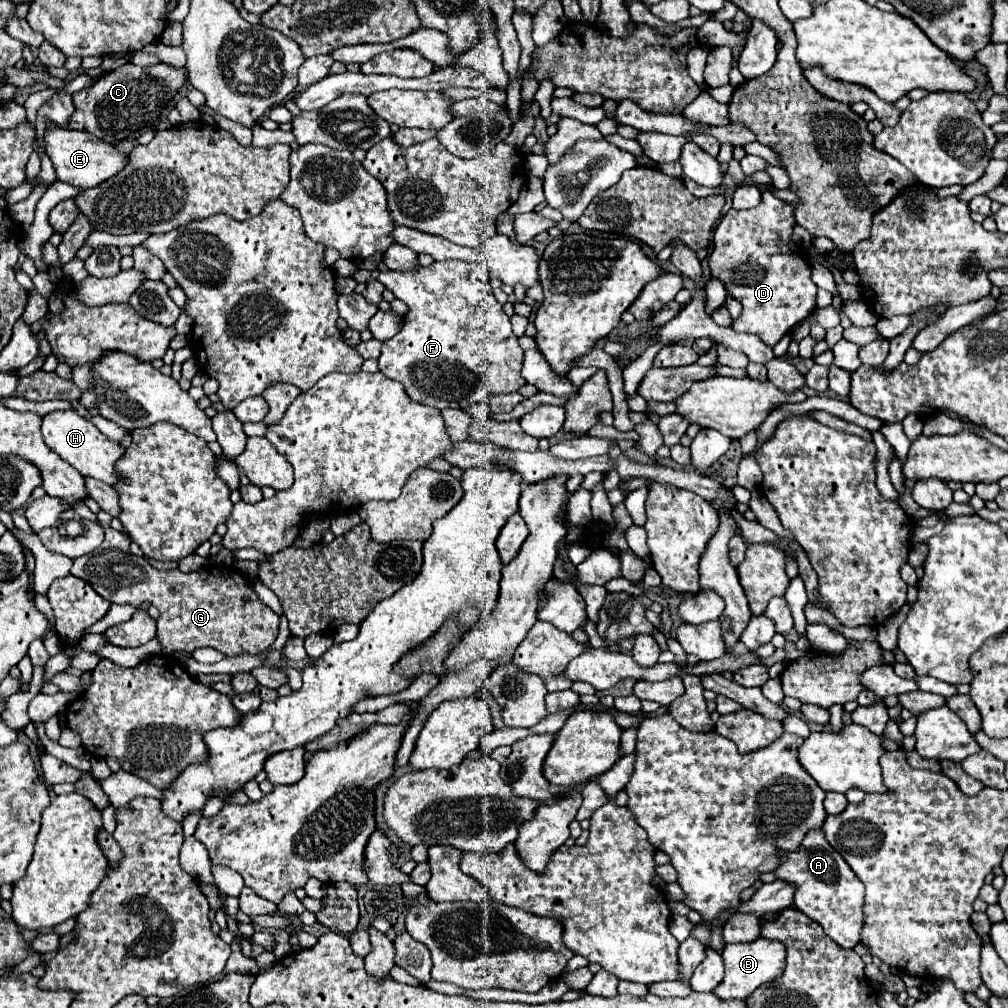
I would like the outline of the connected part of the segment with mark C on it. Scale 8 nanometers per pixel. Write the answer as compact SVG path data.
M126 62L122 68L96 78L94 86L82 88L72 94L76 112L70 118L68 126L74 130L90 132L100 140L116 144L134 132L154 126L164 108L184 84L188 84L186 68L174 68L170 64L136 66L132 62Z

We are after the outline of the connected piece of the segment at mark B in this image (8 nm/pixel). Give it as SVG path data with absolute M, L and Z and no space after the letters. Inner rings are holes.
M758 938L748 944L728 944L722 956L726 964L726 974L724 974L722 984L718 984L718 990L714 990L712 994L716 994L720 1000L742 1000L750 996L760 984L770 982L782 974L784 960L786 960L786 948L780 942Z

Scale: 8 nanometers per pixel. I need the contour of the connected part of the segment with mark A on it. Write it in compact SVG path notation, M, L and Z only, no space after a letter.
M822 828L808 832L798 850L784 852L778 868L774 868L774 876L782 882L794 884L794 906L818 922L836 944L842 948L854 948L860 942L864 886L844 858L828 844Z

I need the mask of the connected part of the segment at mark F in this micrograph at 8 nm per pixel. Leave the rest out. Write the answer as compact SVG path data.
M458 260L434 262L426 268L414 272L380 272L358 269L352 278L360 283L371 279L380 280L396 298L408 304L408 314L404 316L402 330L384 342L380 362L380 372L392 380L404 384L408 396L420 404L434 408L460 408L466 410L472 404L484 402L490 396L504 392L518 392L526 380L522 378L524 350L518 344L518 338L512 334L510 318L504 314L502 304L494 298L490 288L490 272L482 264L464 264Z

